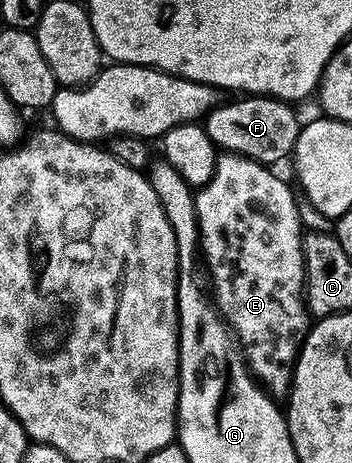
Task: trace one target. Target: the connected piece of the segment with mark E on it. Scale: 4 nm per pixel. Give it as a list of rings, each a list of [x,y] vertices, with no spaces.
[[[234,154],[220,155],[219,165],[213,179],[207,183],[206,188],[196,195],[197,218],[199,219],[199,247],[201,249],[201,260],[209,273],[209,284],[213,289],[213,303],[219,309],[227,325],[235,333],[240,345],[245,349],[247,363],[251,365],[251,373],[255,379],[271,393],[276,401],[283,402],[291,395],[291,382],[295,379],[295,363],[298,361],[299,353],[303,350],[308,332],[313,327],[313,317],[307,311],[307,267],[305,266],[305,254],[303,253],[303,242],[305,229],[303,218],[299,214],[300,201],[295,200],[291,188],[278,176],[278,171],[272,170],[266,164],[258,164],[256,160],[250,160],[244,156]]]

